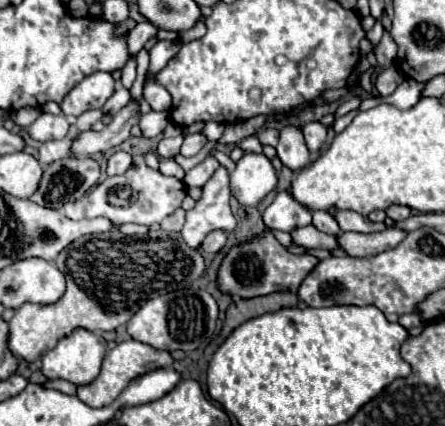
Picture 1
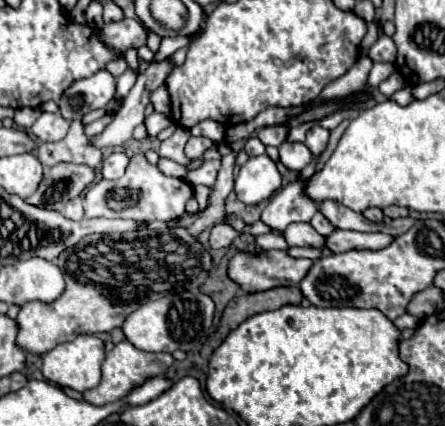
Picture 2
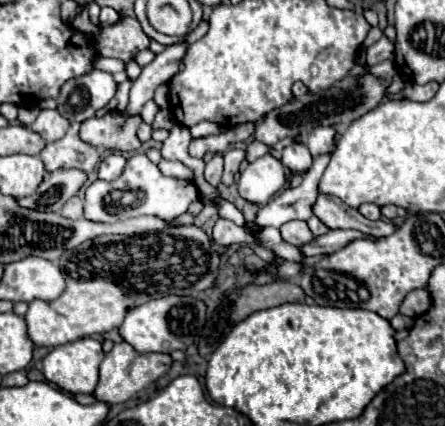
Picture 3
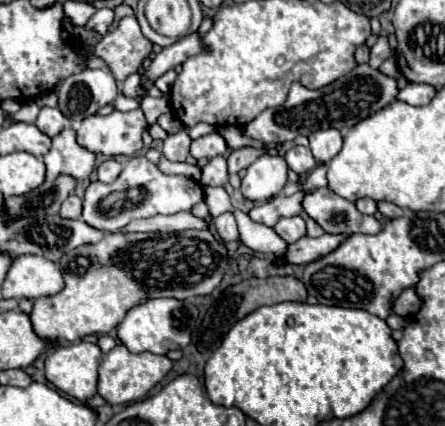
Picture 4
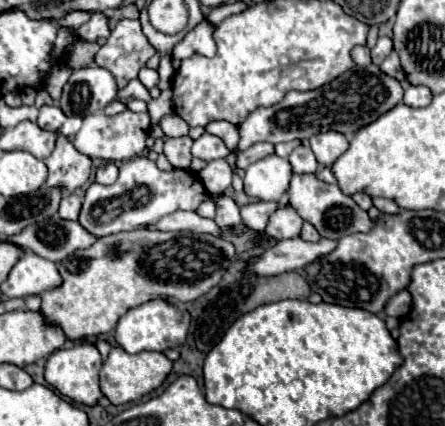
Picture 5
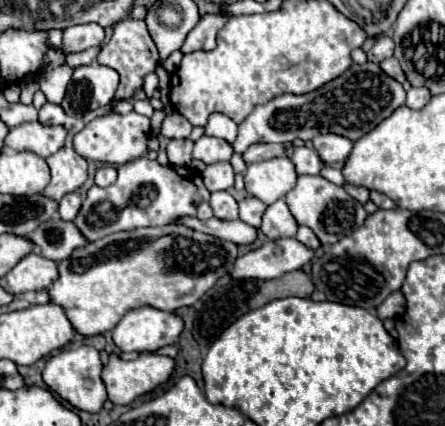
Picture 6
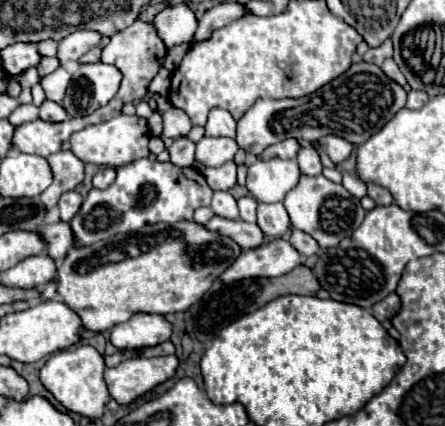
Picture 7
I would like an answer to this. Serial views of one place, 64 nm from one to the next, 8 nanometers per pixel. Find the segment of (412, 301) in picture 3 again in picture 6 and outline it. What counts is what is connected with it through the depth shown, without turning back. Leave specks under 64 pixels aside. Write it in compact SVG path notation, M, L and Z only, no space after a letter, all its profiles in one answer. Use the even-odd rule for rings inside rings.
M392 292L380 306L378 306L378 318L398 318L406 312L406 298L402 292Z

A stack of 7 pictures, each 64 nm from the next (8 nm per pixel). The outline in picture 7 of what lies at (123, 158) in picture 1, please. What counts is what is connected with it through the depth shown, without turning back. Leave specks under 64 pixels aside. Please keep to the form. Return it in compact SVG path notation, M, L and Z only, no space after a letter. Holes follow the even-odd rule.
M102 168L102 170L94 176L92 184L94 184L94 188L108 188L108 186L114 182L114 178L116 178L116 170L114 170L114 168Z

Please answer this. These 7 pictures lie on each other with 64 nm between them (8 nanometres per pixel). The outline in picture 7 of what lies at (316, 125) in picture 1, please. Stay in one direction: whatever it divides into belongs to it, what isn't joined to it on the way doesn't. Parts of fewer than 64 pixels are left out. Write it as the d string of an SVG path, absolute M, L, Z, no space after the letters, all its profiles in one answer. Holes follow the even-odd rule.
M322 136L318 142L320 142L320 148L328 154L328 158L334 164L346 160L352 154L352 150L354 150L354 146L348 140L340 138L340 136Z

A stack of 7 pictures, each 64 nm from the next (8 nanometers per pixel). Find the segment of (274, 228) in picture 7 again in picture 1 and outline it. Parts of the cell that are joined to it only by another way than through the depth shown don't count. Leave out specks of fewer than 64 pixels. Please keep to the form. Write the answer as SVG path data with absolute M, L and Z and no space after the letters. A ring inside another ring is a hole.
M304 226L304 228L296 228L292 232L294 244L304 246L304 248L322 248L322 250L340 250L340 244L336 244L336 236L334 234L324 234L320 230L316 230L314 226Z

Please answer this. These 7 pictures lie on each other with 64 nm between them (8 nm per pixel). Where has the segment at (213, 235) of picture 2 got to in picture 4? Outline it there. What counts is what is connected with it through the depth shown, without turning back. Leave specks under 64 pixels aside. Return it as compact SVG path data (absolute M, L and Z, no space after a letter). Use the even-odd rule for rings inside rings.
M222 214L214 218L214 224L216 224L216 232L222 238L222 242L240 242L240 232L238 232L238 226L232 214Z

